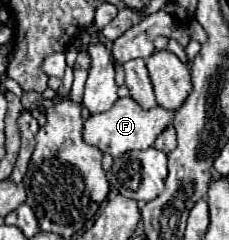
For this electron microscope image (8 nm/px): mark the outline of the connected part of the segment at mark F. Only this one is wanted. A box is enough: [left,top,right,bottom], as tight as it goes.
[84,98,174,158]

